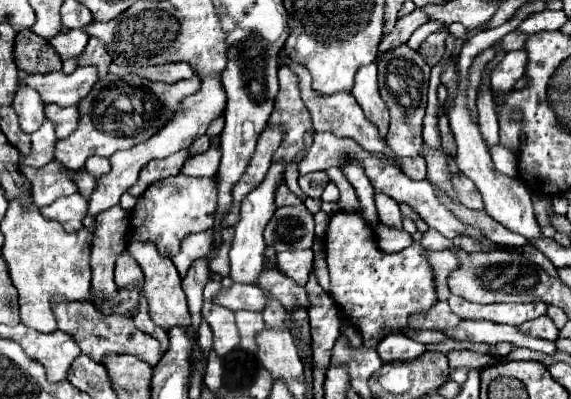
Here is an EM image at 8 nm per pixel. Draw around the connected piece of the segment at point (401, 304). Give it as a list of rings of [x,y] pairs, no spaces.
[[[342,210],[332,214],[324,240],[334,298],[352,326],[358,326],[366,348],[376,348],[382,340],[382,332],[406,334],[412,330],[408,324],[410,316],[428,312],[438,302],[434,270],[428,262],[428,250],[420,242],[400,252],[384,254],[376,246],[372,228],[362,214]]]

